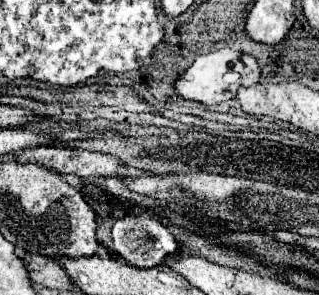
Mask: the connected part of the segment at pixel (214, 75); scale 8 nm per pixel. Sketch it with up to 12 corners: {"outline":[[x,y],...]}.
{"outline":[[222,48],[176,80],[184,100],[220,104],[260,78],[256,58]]}

